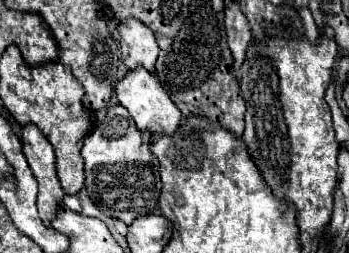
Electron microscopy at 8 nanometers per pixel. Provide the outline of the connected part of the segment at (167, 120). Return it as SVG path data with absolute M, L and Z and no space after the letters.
M138 66L138 68L126 72L126 76L116 82L114 94L116 94L118 102L130 112L130 116L134 118L134 122L136 122L136 126L140 130L148 130L154 136L172 134L172 132L178 130L178 126L180 126L180 110L170 100L170 96L164 92L158 78L152 72L148 72L146 68Z

